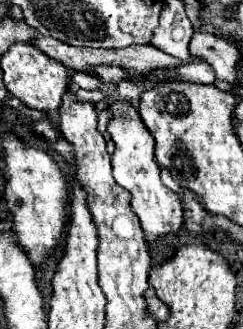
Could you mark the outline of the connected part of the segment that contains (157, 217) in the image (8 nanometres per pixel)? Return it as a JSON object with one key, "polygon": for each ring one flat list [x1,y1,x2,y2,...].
{"polygon":[[114,100,114,104,110,104,110,112,112,112,112,120,110,120,108,132,112,134,112,140,116,144,116,152,112,154,114,180,116,180,116,184,120,184,122,188,126,188,130,192,130,206,140,220,144,240,148,244,152,244,160,236,178,232,182,228,182,216,184,216,182,202,172,190,168,190,160,182,160,168,154,158,152,134,144,128,144,124,142,124,138,112,132,108,132,104]]}

